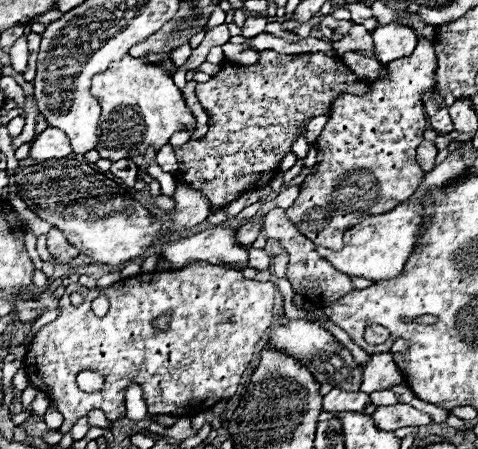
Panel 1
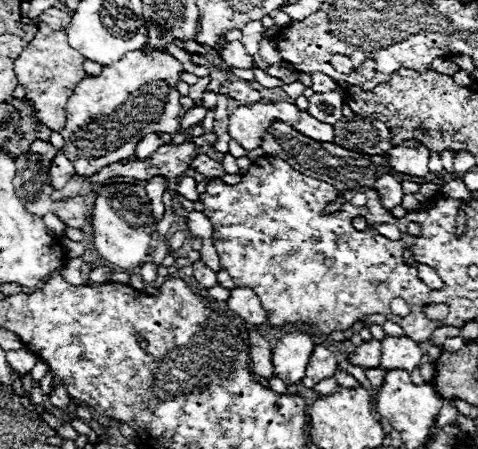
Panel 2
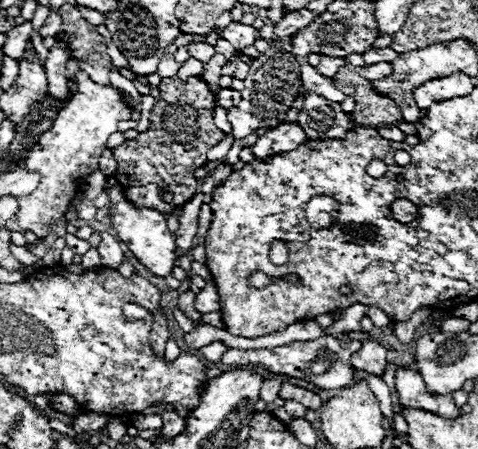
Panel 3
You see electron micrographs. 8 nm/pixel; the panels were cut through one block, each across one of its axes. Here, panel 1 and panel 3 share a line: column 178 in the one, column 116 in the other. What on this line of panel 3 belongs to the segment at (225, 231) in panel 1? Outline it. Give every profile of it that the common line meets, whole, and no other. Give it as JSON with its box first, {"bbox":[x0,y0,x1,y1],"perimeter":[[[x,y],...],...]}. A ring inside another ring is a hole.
{"bbox":[98,232,124,268],"perimeter":[[[102,232],[102,242],[98,246],[98,252],[102,258],[102,266],[108,266],[108,268],[118,268],[120,262],[124,260],[120,240],[108,232]]]}

